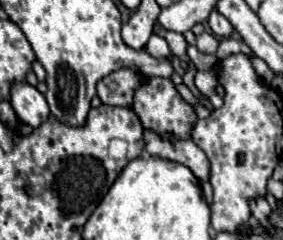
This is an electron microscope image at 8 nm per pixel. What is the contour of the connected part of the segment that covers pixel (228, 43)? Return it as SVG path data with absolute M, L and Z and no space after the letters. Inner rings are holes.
M225 38L220 41L216 56L219 59L224 59L229 55L236 54L237 50L246 53L248 56L254 56L252 50L243 41L237 41L233 38Z

